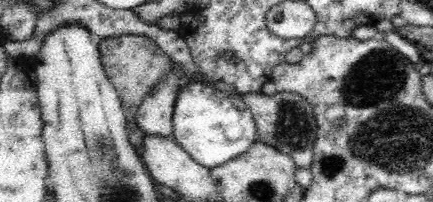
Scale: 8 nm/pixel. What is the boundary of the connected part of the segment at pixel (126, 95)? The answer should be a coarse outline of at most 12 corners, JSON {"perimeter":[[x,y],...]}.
{"perimeter":[[122,34],[100,41],[104,72],[120,95],[134,147],[144,96],[174,62],[152,38]]}

